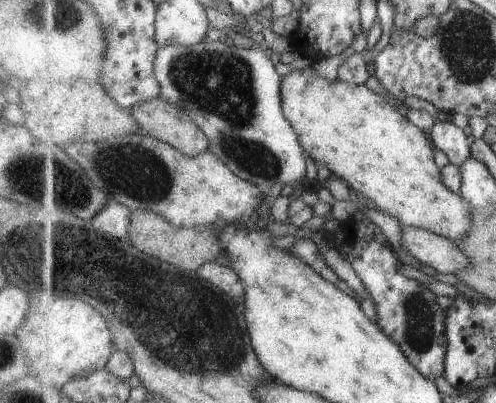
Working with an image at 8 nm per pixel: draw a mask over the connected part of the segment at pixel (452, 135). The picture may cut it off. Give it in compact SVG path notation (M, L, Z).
M436 121L429 136L435 148L442 150L450 162L458 166L473 156L467 129L459 128L451 122Z

